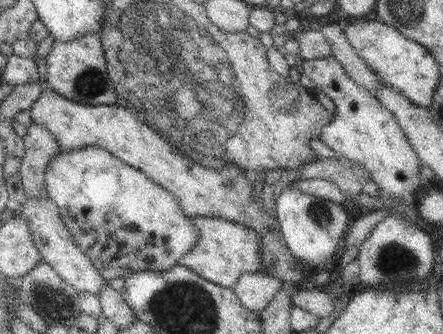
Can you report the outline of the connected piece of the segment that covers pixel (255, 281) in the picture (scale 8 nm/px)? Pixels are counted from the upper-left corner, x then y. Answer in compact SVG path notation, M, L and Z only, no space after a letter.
M263 272L245 273L233 285L233 290L243 306L251 312L261 312L267 308L275 293L283 286L283 281Z

